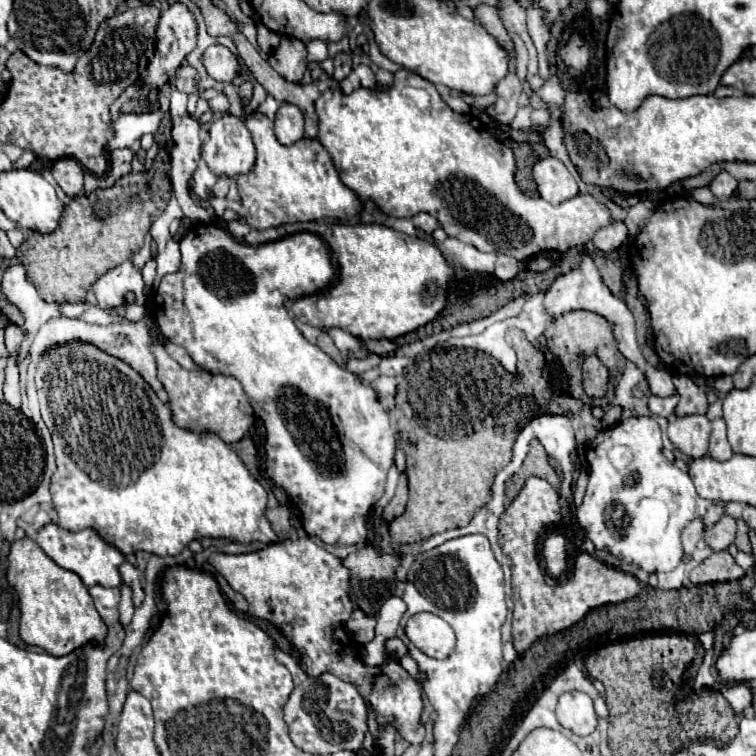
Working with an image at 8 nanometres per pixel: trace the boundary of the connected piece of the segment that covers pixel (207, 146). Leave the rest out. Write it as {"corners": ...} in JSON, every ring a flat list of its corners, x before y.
{"corners":[[222,115,210,127,210,141,202,145,202,157,216,175,236,177,254,167,256,149,244,121]]}

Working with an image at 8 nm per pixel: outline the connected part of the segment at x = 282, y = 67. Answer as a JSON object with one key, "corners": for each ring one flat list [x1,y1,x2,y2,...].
{"corners":[[284,35,280,39,280,45,268,57,268,63,287,81,300,82,308,67,306,55,306,45,300,39]]}

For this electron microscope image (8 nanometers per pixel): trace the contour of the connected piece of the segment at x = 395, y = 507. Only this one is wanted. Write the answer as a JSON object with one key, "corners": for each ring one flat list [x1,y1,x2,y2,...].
{"corners":[[402,473,394,499,382,509,382,515,380,515,382,521,384,521,384,523,390,523,390,521,396,519,398,515,402,515,404,509,406,509,406,501,408,501,408,479,406,479,406,473]]}

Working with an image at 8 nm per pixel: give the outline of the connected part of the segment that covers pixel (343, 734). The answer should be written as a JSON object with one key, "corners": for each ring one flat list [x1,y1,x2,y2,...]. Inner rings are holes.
{"corners":[[324,673,320,677,308,677,304,683,300,683,292,691,288,703,284,705,284,721,290,729,290,739,302,751,308,751,308,753,334,753,340,749,358,751,362,747,364,733,368,731,368,723,366,723,368,721,368,707,352,683,346,683,332,673],[332,685,350,685,350,707,348,707,348,711,346,711,346,703,344,703,344,729,334,725,330,721,330,717,324,713,324,709,320,707,318,689,320,687,332,687]]}

